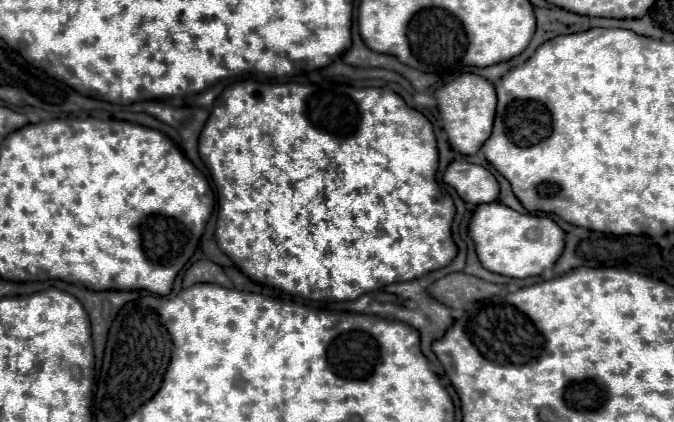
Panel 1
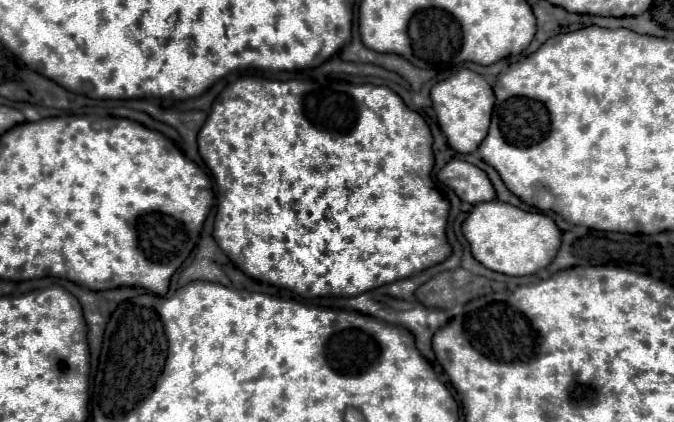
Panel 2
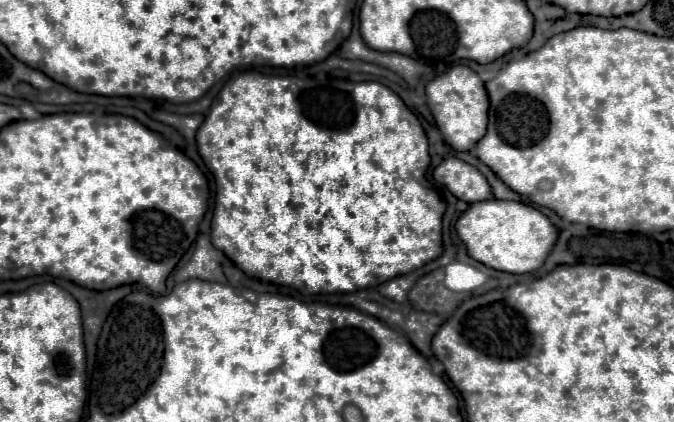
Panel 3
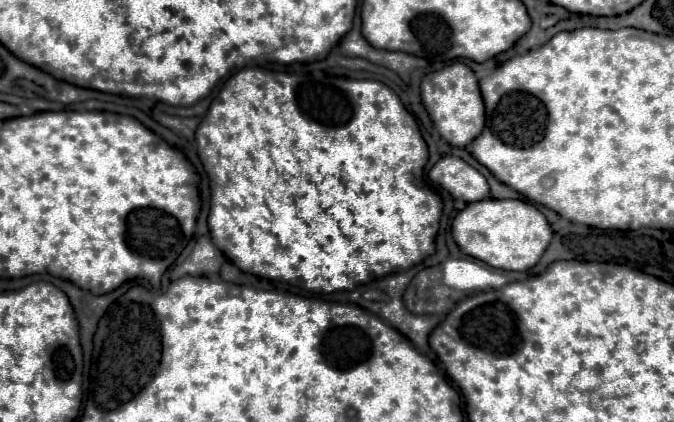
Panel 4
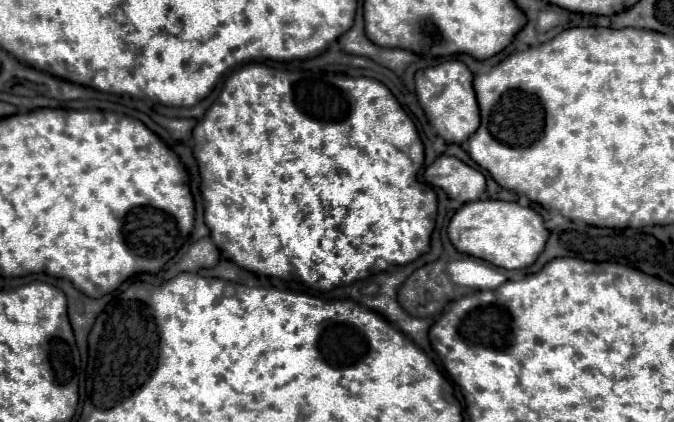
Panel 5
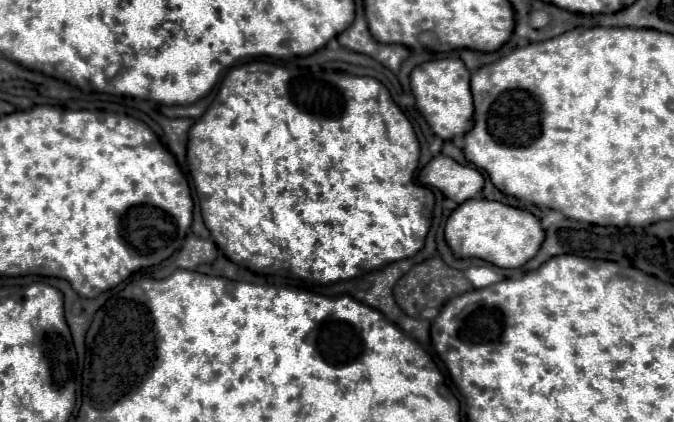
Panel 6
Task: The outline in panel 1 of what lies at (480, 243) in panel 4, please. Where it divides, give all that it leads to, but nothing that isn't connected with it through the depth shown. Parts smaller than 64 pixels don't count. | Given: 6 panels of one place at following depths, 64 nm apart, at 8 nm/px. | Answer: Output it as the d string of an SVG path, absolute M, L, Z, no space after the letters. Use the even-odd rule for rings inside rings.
M502 202L480 204L472 214L468 234L476 244L482 266L510 278L538 276L544 268L552 268L564 250L564 230L552 218L520 214Z

